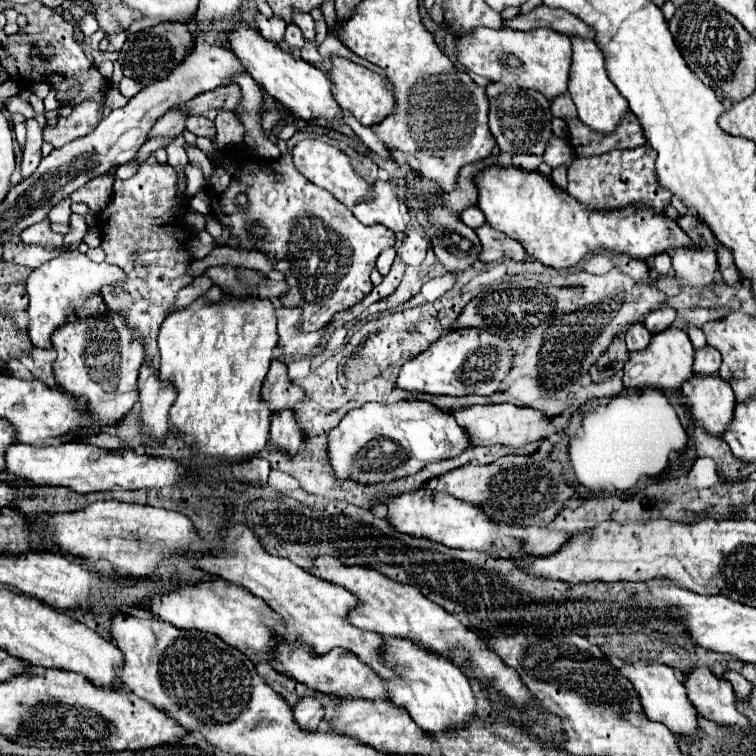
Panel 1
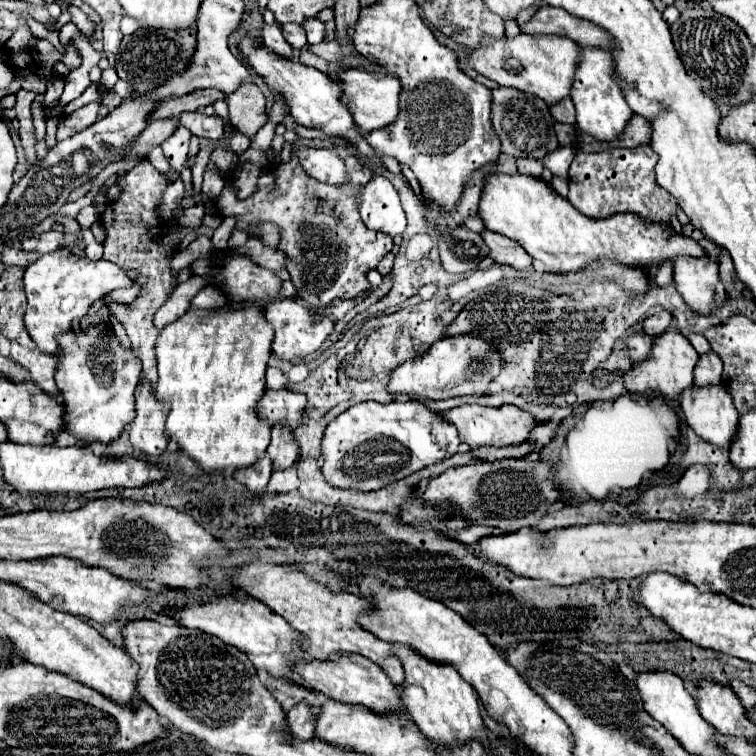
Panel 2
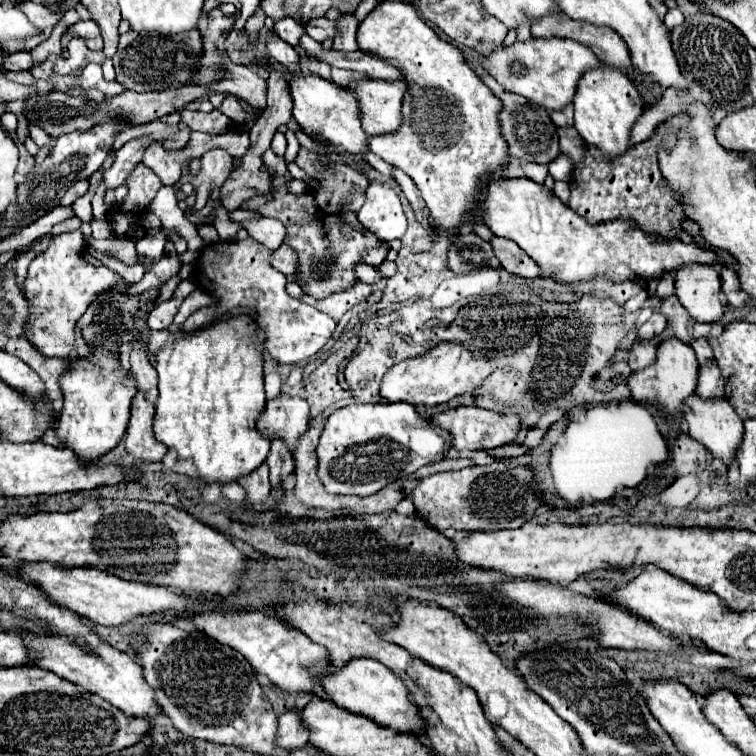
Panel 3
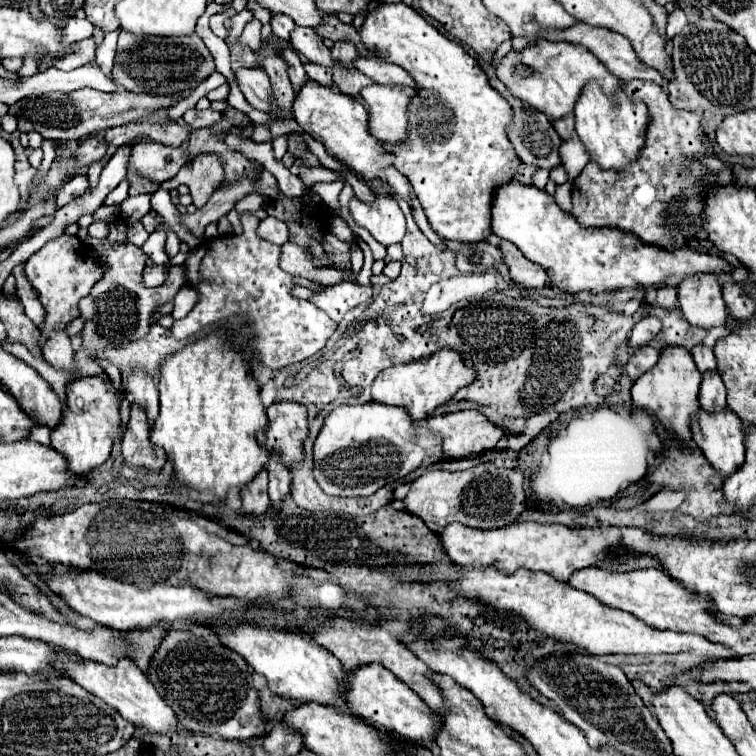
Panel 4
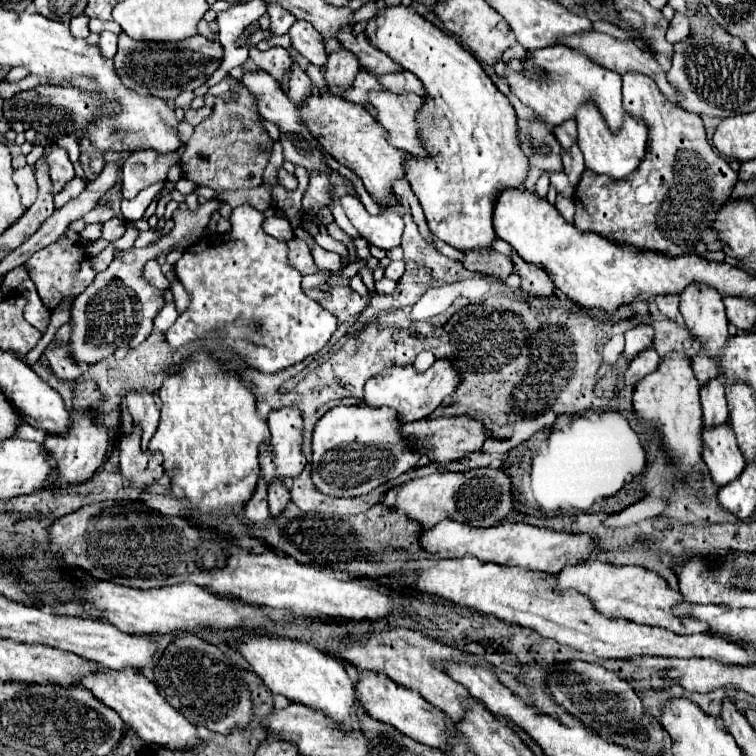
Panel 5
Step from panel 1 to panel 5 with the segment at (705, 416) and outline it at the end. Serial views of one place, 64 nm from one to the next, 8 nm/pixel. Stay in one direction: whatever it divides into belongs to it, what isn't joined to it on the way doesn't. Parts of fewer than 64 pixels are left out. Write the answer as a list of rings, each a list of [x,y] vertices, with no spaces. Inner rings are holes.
[[[728,420],[720,424],[720,428],[702,428],[702,458],[710,470],[710,476],[716,484],[724,486],[740,476],[744,470],[744,456],[740,456],[740,448],[736,444],[736,436],[732,436],[732,428],[728,428]]]

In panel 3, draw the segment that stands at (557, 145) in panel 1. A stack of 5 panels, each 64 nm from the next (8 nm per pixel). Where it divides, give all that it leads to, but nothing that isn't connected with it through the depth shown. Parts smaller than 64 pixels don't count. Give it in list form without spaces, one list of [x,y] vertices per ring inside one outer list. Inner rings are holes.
[[[566,154],[556,156],[556,160],[552,160],[552,164],[548,164],[548,172],[552,174],[554,180],[570,180],[572,160]]]

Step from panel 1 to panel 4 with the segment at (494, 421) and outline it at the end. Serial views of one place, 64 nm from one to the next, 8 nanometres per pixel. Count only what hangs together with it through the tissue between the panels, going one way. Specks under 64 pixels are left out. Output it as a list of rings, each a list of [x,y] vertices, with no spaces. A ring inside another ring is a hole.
[[[474,408],[462,410],[462,412],[450,412],[450,414],[442,414],[442,416],[428,416],[428,418],[420,420],[418,426],[426,426],[432,432],[440,432],[442,438],[444,438],[444,454],[450,456],[450,458],[478,456],[482,452],[494,450],[496,444],[498,444],[498,440],[502,440],[502,438],[508,436],[508,432],[504,428],[500,428],[494,422],[490,422],[488,416],[480,414]]]

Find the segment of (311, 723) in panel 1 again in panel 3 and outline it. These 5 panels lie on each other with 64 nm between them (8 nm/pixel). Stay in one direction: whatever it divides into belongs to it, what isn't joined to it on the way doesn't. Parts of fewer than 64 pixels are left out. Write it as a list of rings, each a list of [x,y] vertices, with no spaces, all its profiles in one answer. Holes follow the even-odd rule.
[[[290,710],[286,714],[282,714],[280,718],[280,726],[278,726],[278,736],[276,736],[276,744],[288,750],[296,750],[308,744],[308,728],[304,728],[300,724],[300,710]]]

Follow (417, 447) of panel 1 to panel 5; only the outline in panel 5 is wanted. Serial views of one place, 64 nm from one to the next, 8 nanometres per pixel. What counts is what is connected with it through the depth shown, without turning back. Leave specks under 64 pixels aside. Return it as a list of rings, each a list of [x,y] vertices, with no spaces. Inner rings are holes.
[[[336,406],[328,410],[314,428],[314,484],[328,496],[360,496],[372,492],[400,474],[416,468],[420,452],[412,452],[404,440],[400,440],[400,420],[392,408],[368,408],[360,406]]]

